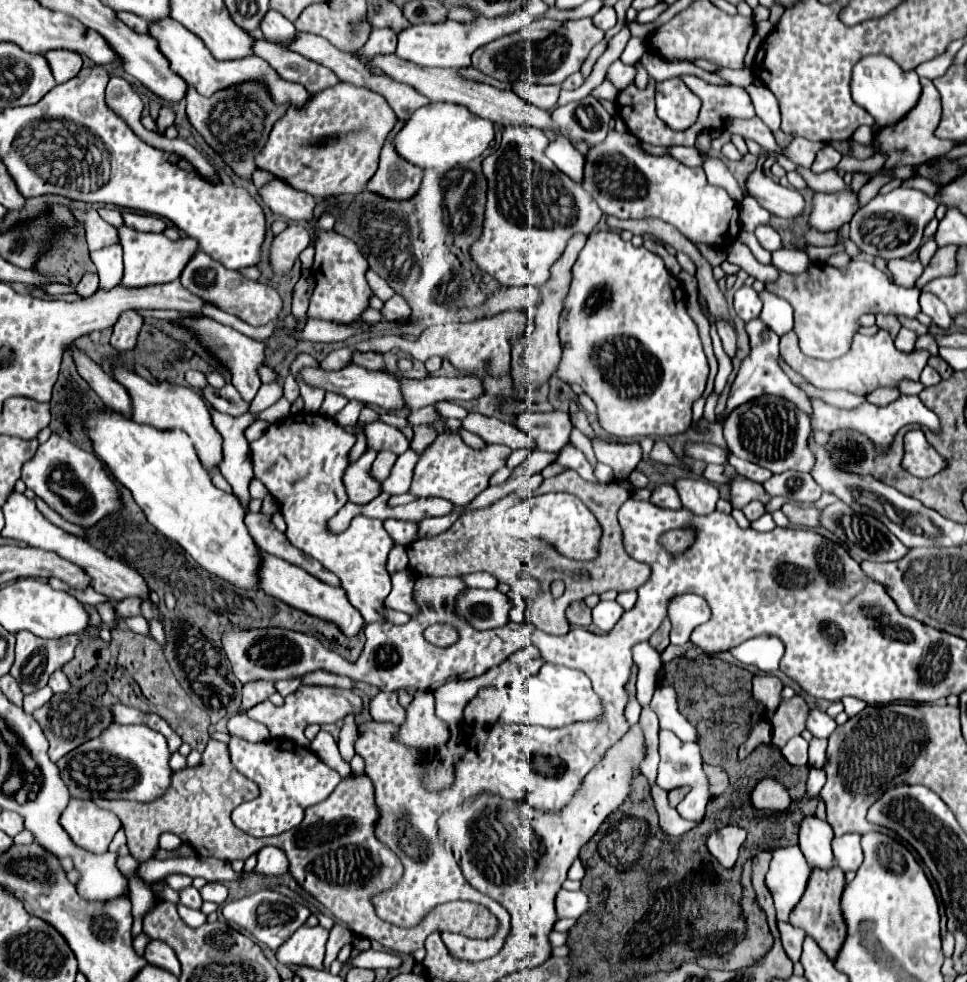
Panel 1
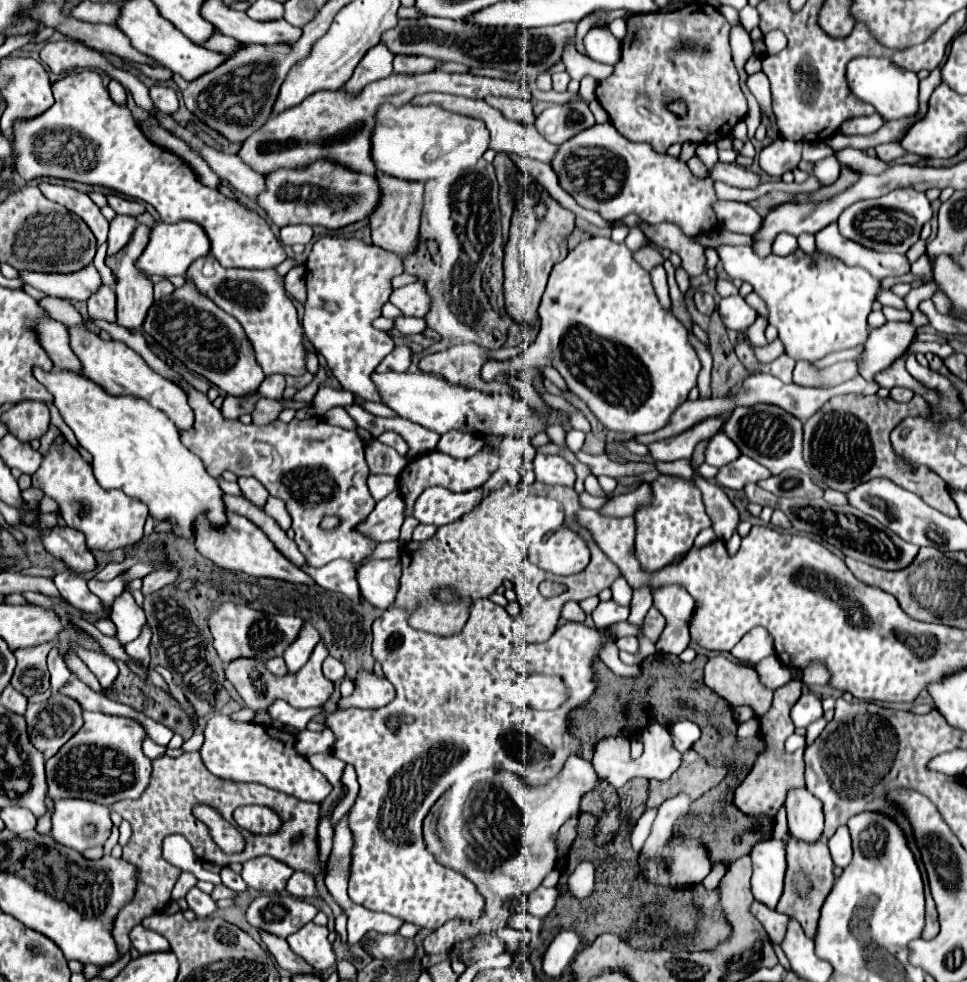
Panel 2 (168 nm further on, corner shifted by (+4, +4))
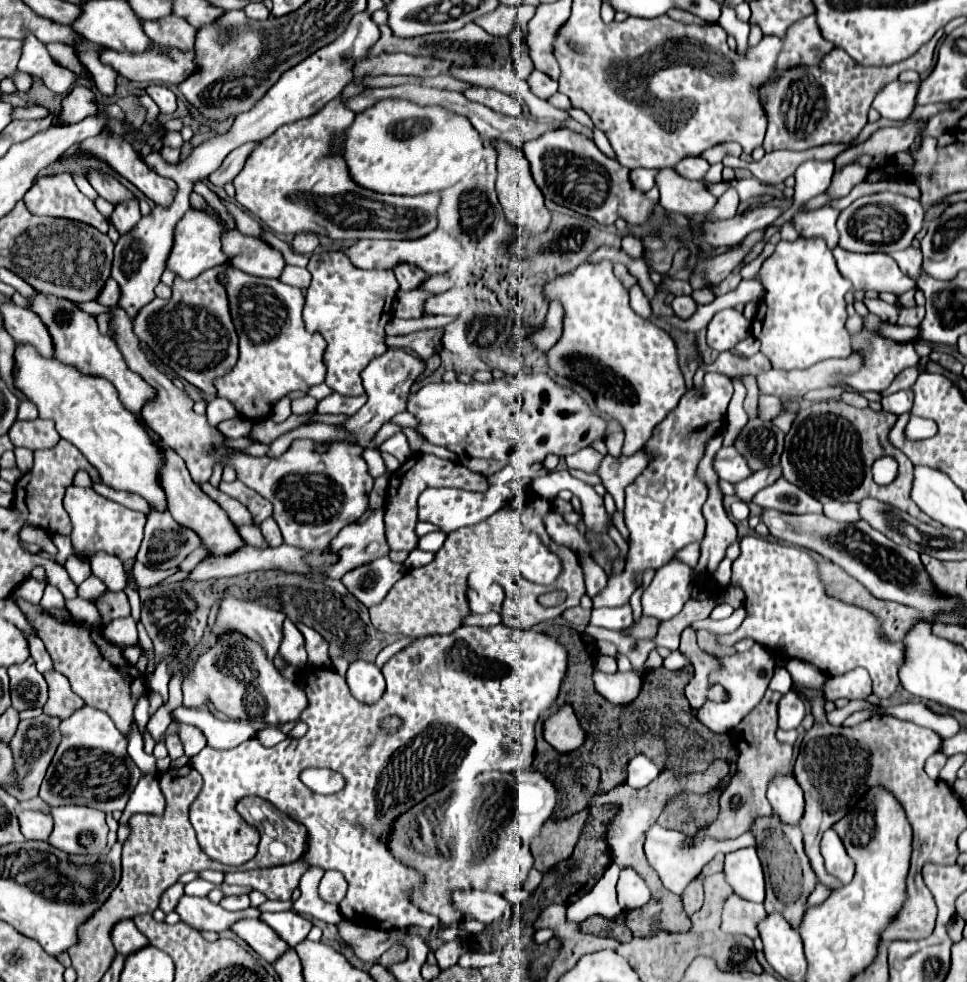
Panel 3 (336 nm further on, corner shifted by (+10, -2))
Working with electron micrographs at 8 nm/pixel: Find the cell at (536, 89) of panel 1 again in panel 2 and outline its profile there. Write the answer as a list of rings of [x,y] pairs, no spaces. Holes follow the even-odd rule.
[[[428,72],[414,76],[390,74],[388,78],[366,84],[360,92],[350,94],[344,88],[320,90],[304,98],[298,106],[292,106],[280,114],[274,114],[256,134],[252,134],[240,148],[238,156],[256,172],[270,174],[280,168],[302,170],[318,160],[328,160],[344,166],[352,172],[374,174],[372,162],[372,130],[376,128],[376,112],[382,104],[392,104],[396,108],[404,106],[410,98],[422,92],[448,92],[466,98],[486,98],[486,96],[506,96],[532,100],[532,88],[528,82],[512,82],[502,78],[472,76],[472,74],[446,74]]]

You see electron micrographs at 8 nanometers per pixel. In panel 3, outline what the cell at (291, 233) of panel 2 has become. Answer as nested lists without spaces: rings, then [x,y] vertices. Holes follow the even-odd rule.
[[[298,234],[292,242],[294,252],[298,254],[310,254],[320,246],[320,238],[316,234]]]

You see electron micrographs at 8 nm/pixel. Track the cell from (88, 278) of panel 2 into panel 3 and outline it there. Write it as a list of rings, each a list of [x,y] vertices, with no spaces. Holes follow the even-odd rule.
[[[108,280],[106,282],[106,288],[102,290],[102,296],[98,298],[100,304],[106,304],[106,306],[116,306],[120,300],[120,286],[116,284],[116,280]]]

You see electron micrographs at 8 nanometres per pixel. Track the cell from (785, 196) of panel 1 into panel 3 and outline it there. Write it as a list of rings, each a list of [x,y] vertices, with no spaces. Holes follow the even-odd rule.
[[[686,156],[680,162],[676,162],[676,166],[674,166],[676,174],[680,174],[680,176],[684,176],[688,180],[702,180],[708,168],[710,168],[710,164],[704,158],[700,158],[700,156],[698,158]]]

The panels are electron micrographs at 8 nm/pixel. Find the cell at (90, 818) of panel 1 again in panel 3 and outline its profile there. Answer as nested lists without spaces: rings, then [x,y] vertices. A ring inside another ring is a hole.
[[[89,806],[52,808],[54,832],[50,844],[66,854],[100,854],[106,848],[108,824],[104,812]]]

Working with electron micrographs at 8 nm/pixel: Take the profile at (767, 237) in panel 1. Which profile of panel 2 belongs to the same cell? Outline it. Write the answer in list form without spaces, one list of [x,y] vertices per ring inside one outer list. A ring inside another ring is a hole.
[[[720,200],[720,206],[716,206],[716,214],[720,214],[720,226],[730,232],[754,236],[762,228],[762,216],[750,204]]]

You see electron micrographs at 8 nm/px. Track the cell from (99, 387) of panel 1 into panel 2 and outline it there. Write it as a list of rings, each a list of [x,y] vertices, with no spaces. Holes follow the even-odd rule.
[[[46,318],[36,324],[36,332],[42,348],[48,352],[56,368],[82,374],[82,362],[70,348],[70,334],[66,324],[54,318]]]

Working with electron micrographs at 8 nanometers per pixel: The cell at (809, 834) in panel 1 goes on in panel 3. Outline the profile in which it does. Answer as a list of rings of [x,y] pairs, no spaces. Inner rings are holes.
[[[778,774],[770,780],[768,800],[774,814],[786,824],[798,824],[804,812],[804,794],[794,774]]]

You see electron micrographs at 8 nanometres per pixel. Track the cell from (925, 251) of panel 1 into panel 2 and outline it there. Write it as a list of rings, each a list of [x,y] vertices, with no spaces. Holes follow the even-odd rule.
[[[922,254],[922,256],[912,264],[912,268],[910,268],[912,274],[922,276],[926,282],[932,278],[932,276],[930,276],[930,270],[932,270],[932,268],[930,268],[930,262],[928,262],[928,256],[926,256],[926,254]]]

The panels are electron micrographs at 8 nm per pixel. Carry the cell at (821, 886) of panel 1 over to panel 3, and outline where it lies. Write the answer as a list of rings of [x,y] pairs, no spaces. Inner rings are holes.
[[[762,816],[754,820],[750,832],[756,838],[756,852],[764,868],[766,880],[764,908],[766,912],[782,914],[794,928],[798,928],[802,914],[806,912],[808,894],[816,888],[816,876],[814,872],[810,872],[810,864],[802,848],[802,832],[798,826],[786,824],[778,816]]]

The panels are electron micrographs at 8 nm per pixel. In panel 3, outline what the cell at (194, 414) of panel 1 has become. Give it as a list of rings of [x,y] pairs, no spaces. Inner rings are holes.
[[[36,292],[34,296],[28,298],[28,302],[30,302],[30,310],[46,324],[46,328],[52,336],[52,342],[54,342],[54,356],[58,360],[62,360],[64,364],[74,364],[78,370],[82,370],[86,374],[102,376],[108,382],[112,382],[112,386],[116,388],[116,392],[120,396],[120,402],[130,412],[140,412],[142,406],[146,404],[146,400],[154,396],[154,390],[150,390],[150,386],[136,372],[132,372],[128,368],[116,340],[108,334],[100,334],[98,322],[94,316],[80,310],[74,302],[54,296],[54,294]]]

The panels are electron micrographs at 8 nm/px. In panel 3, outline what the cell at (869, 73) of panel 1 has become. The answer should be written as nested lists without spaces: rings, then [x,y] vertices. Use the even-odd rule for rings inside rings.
[[[900,80],[888,84],[878,96],[874,98],[874,108],[880,112],[882,118],[886,120],[906,120],[914,106],[916,106],[916,94],[918,94],[918,84],[910,82],[904,84]]]

